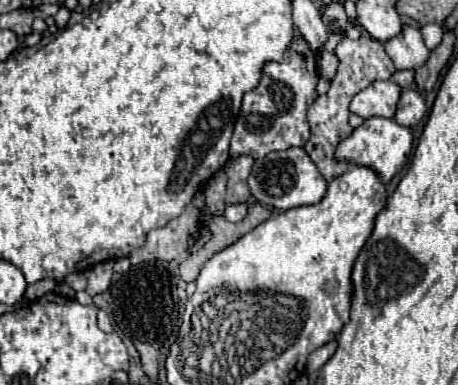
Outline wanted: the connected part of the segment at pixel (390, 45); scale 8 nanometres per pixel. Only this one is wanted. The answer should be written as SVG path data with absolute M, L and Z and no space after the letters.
M406 26L398 36L390 38L384 42L386 54L392 58L396 70L406 70L406 68L420 68L428 60L430 50L424 46L422 34L414 26Z

